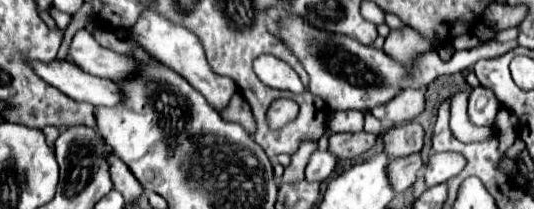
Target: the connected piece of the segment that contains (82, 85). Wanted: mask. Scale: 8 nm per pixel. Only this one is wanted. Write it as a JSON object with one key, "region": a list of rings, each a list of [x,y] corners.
{"region":[[[53,60],[49,64],[43,62],[31,62],[31,64],[47,84],[55,86],[71,100],[89,102],[93,106],[113,106],[123,100],[119,84],[87,74],[73,62]]]}

